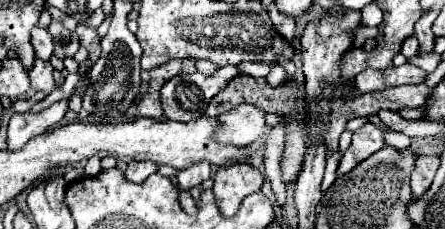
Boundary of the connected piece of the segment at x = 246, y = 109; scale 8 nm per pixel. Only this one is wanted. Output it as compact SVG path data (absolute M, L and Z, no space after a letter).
M238 105L236 109L220 115L222 127L214 133L216 141L226 145L252 145L254 141L264 137L266 113L254 105Z

